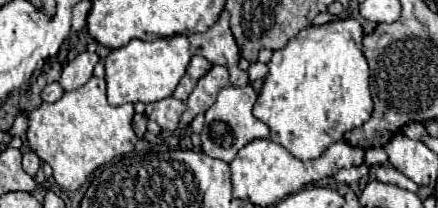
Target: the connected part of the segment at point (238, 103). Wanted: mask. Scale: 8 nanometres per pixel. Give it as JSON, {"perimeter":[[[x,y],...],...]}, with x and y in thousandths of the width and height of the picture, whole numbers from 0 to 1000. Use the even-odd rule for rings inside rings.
{"perimeter":[[[564,404],[555,423],[509,423],[491,481],[491,500],[468,538],[468,615],[459,635],[459,712],[473,750],[482,760],[500,760],[509,779],[527,779],[537,760],[537,740],[568,692],[582,663],[614,663],[614,625],[610,596],[591,587],[578,558],[578,510],[582,510],[582,471],[587,471],[587,433]]]}

